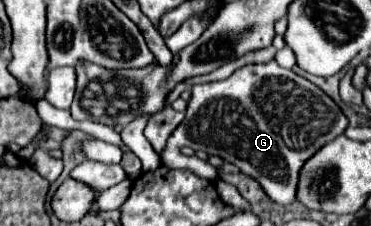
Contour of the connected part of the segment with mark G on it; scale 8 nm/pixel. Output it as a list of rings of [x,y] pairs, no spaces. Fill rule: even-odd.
[[[269,61],[265,65],[245,65],[223,81],[195,85],[187,115],[169,141],[171,151],[187,145],[235,163],[243,173],[257,179],[273,201],[287,205],[295,201],[299,167],[319,147],[341,135],[345,127],[347,117],[325,91]]]

